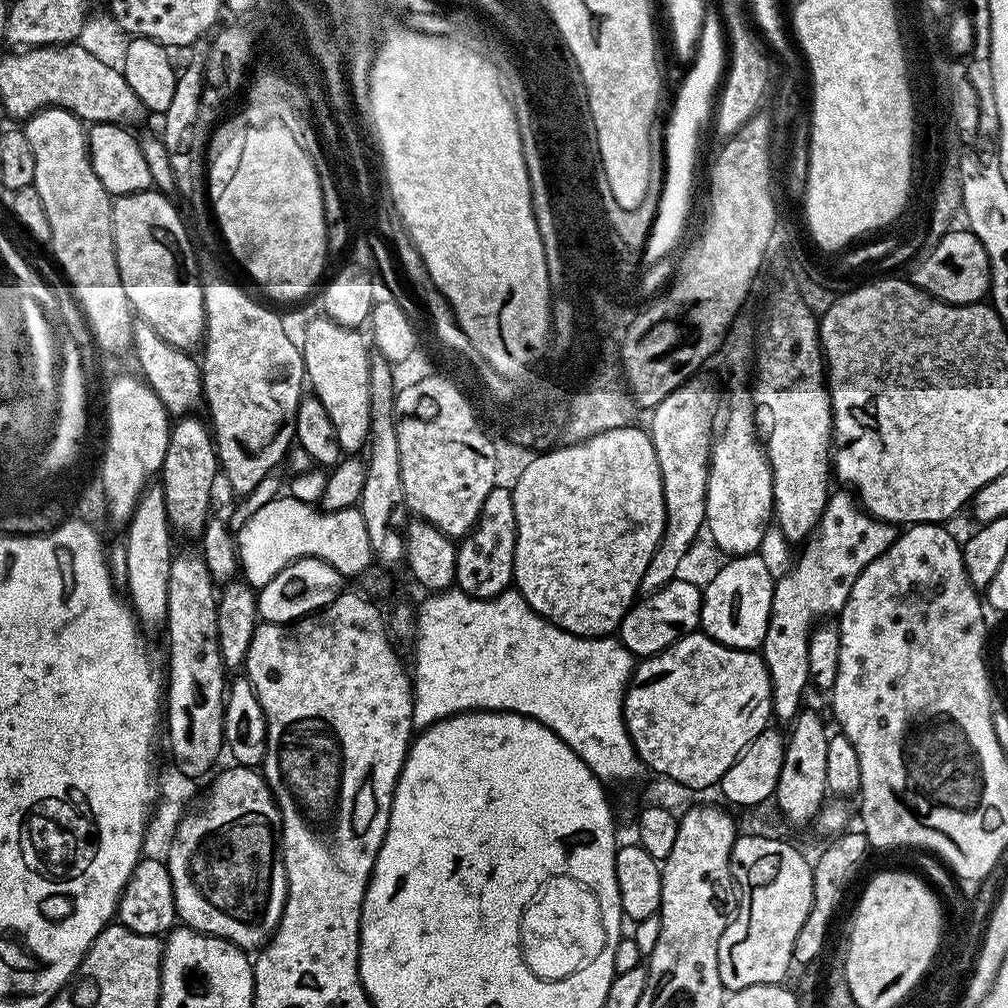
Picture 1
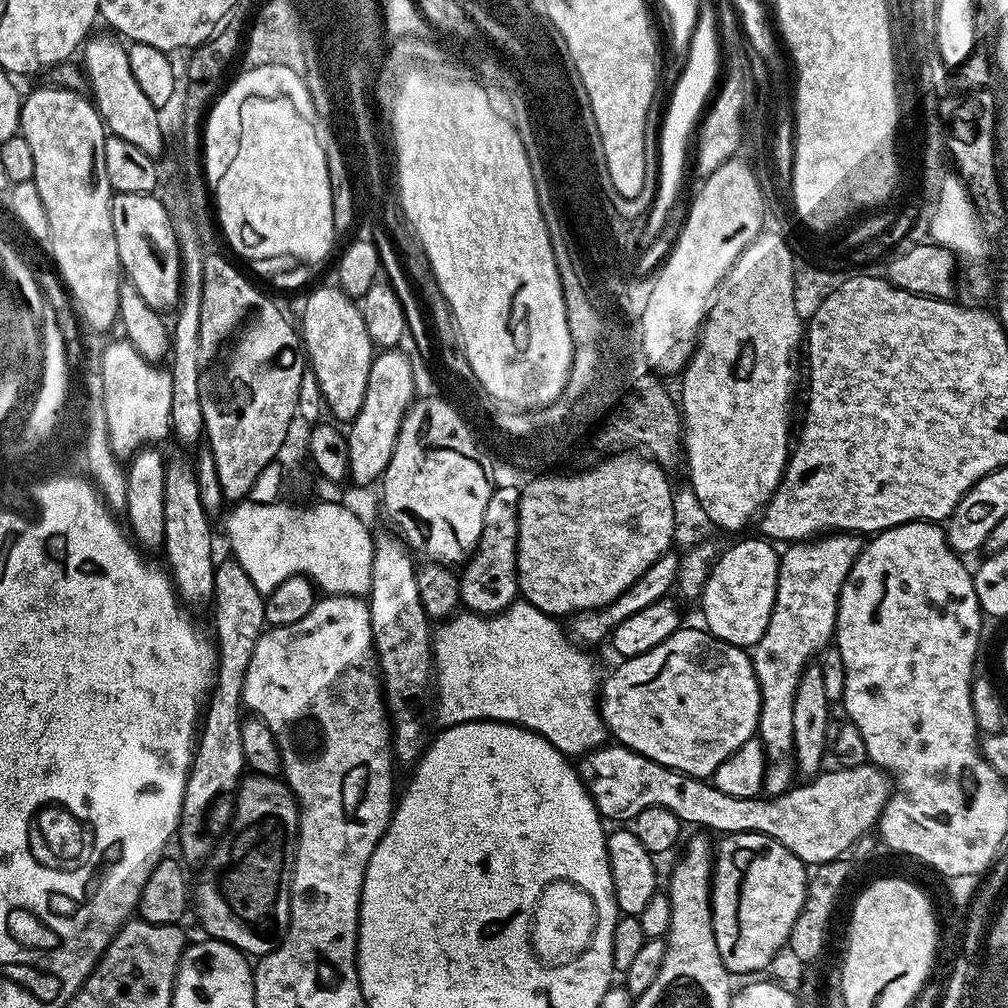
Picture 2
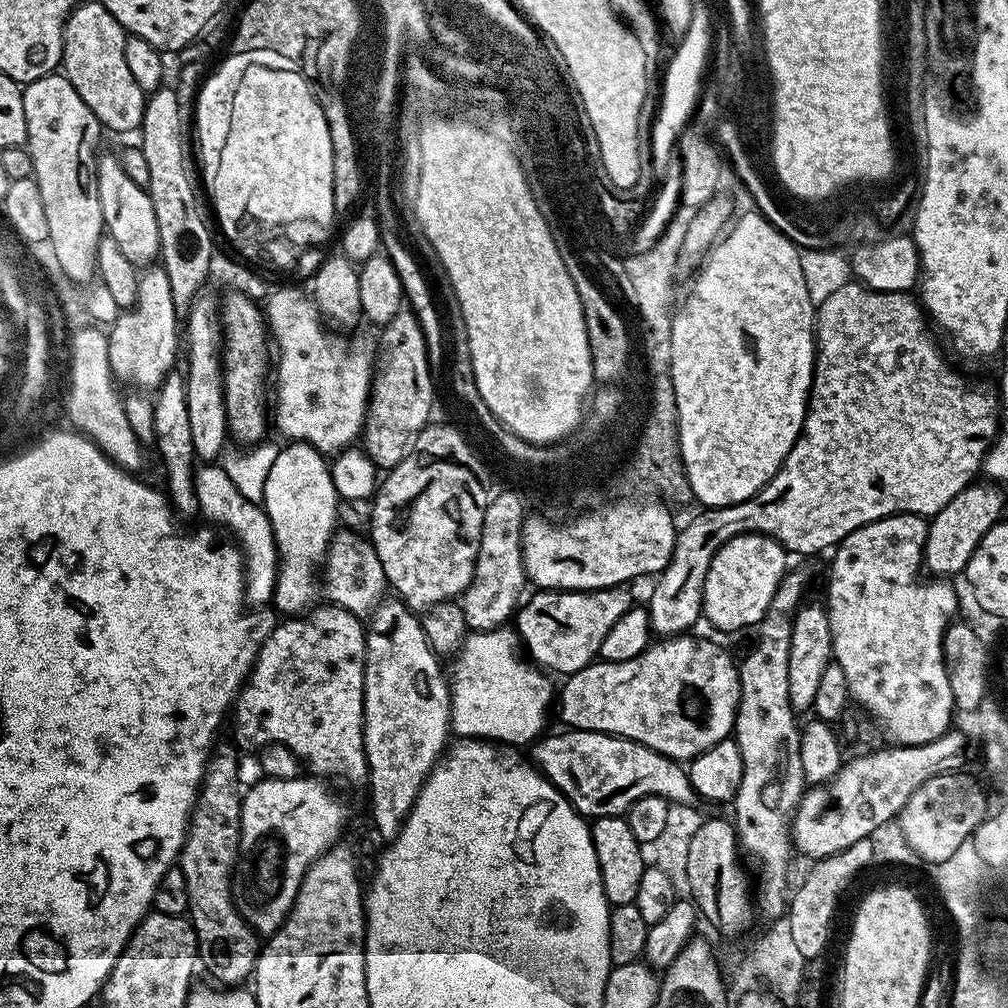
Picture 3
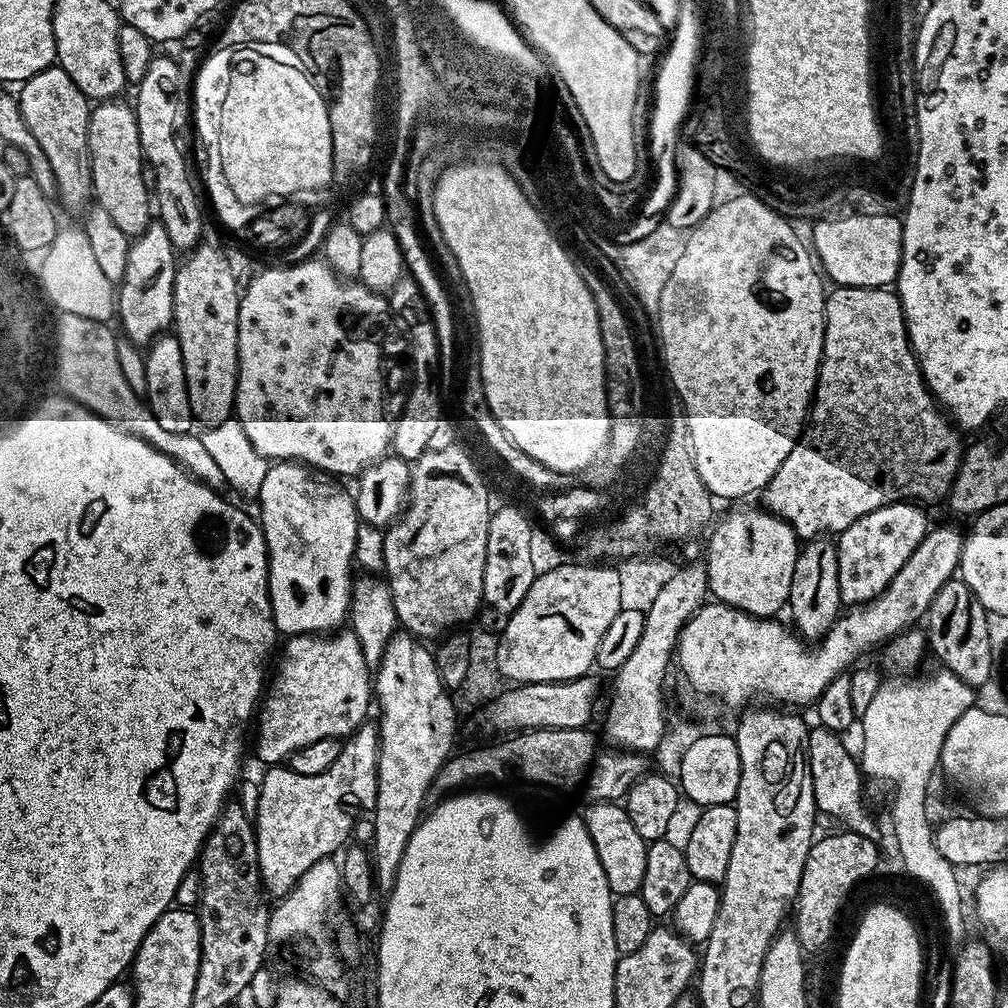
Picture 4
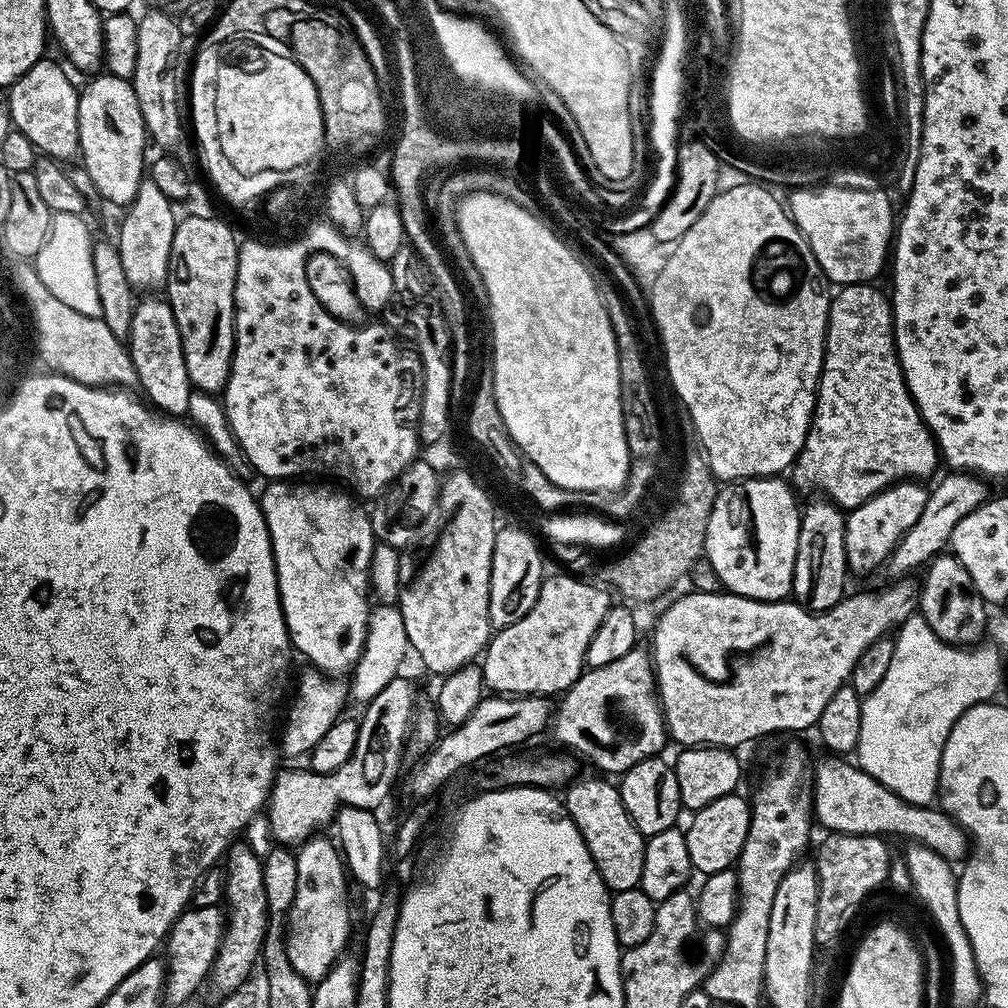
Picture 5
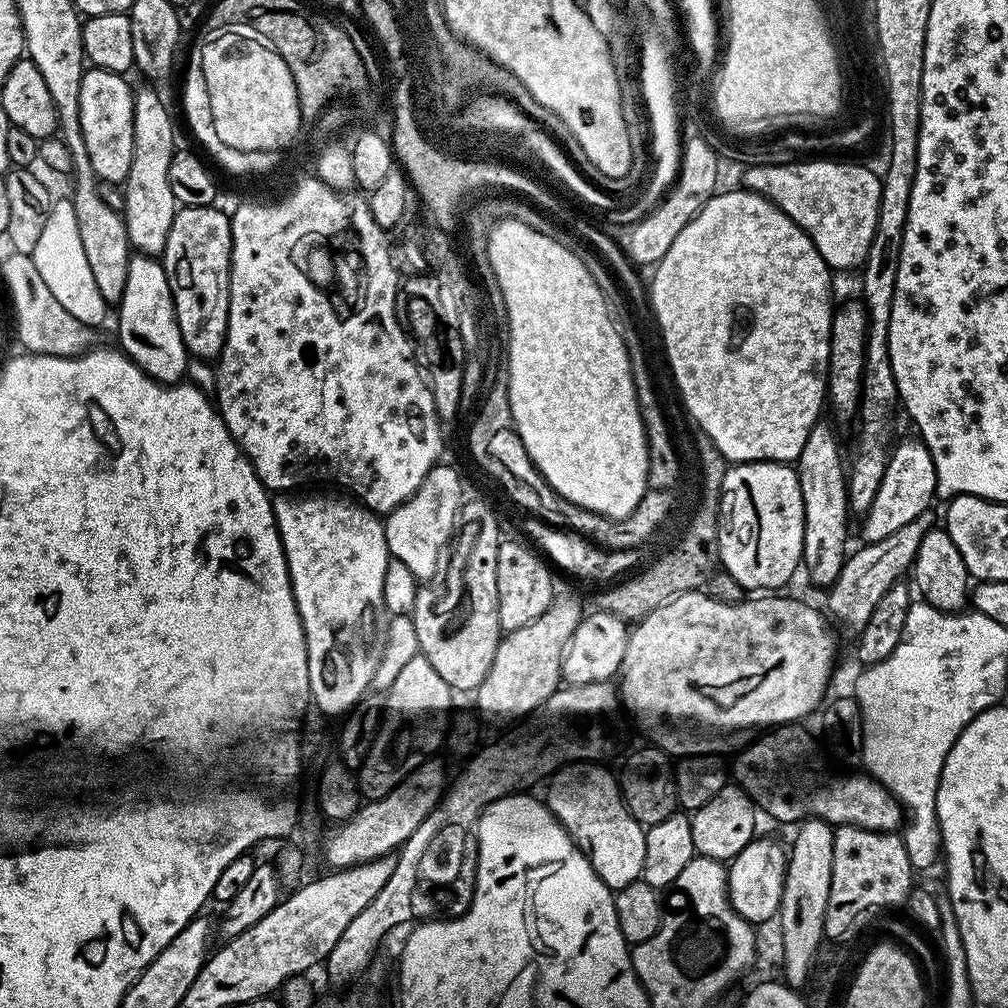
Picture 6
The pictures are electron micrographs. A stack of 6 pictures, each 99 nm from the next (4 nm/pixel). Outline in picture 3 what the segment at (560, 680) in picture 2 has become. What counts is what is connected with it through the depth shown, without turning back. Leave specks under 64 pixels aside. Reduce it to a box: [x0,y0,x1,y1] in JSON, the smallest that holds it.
[451,627,554,746]

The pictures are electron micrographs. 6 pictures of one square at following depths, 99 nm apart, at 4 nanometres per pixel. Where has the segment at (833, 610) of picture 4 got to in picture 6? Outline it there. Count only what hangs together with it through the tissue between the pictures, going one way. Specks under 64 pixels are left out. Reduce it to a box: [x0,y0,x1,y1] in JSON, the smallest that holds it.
[795,422,848,590]

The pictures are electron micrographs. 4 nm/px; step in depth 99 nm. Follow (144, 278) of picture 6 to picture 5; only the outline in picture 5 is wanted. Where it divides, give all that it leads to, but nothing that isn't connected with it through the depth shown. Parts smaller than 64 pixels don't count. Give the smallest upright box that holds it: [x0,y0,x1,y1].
[126,294,193,418]

